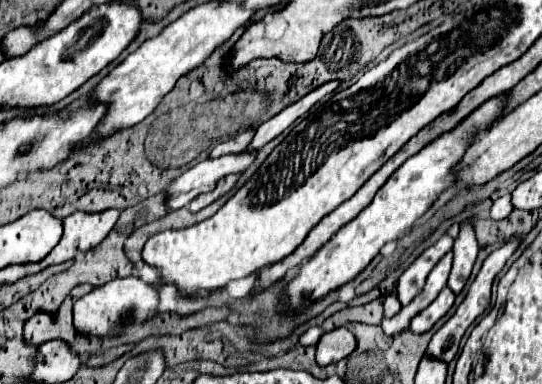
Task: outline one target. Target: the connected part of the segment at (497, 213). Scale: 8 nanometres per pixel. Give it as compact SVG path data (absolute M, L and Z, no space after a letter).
M511 194L501 196L501 198L497 198L497 200L493 202L493 206L491 206L491 218L493 218L493 220L503 220L505 216L511 214L511 210L513 210Z

